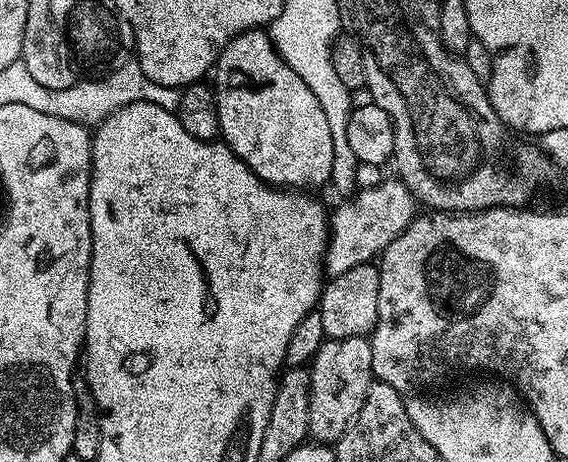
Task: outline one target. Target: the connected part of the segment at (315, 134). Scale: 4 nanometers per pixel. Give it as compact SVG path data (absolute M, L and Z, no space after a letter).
M250 29L233 37L218 56L212 70L212 88L218 104L221 140L261 181L286 191L314 191L334 169L334 129L326 114L323 98L312 95L312 87L284 63L269 32Z

